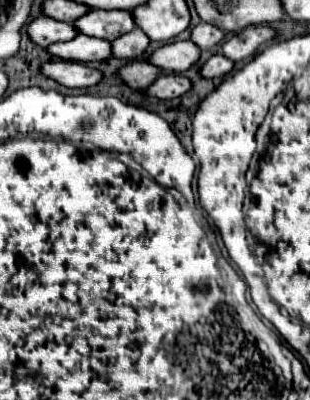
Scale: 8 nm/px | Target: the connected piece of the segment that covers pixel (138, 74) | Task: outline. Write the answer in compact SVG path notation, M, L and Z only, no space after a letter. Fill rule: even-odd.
M134 61L134 63L128 63L128 65L122 65L118 69L118 77L120 81L124 81L128 87L140 91L144 87L148 87L156 77L158 77L160 69L150 65L148 61Z

